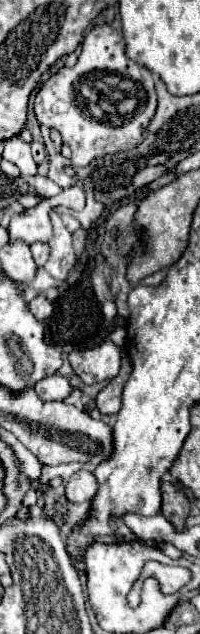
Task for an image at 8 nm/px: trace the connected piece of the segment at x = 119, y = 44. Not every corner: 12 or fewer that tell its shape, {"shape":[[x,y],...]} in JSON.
{"shape":[[93,26],[51,74],[35,118],[73,166],[135,148],[155,116],[153,74]]}

